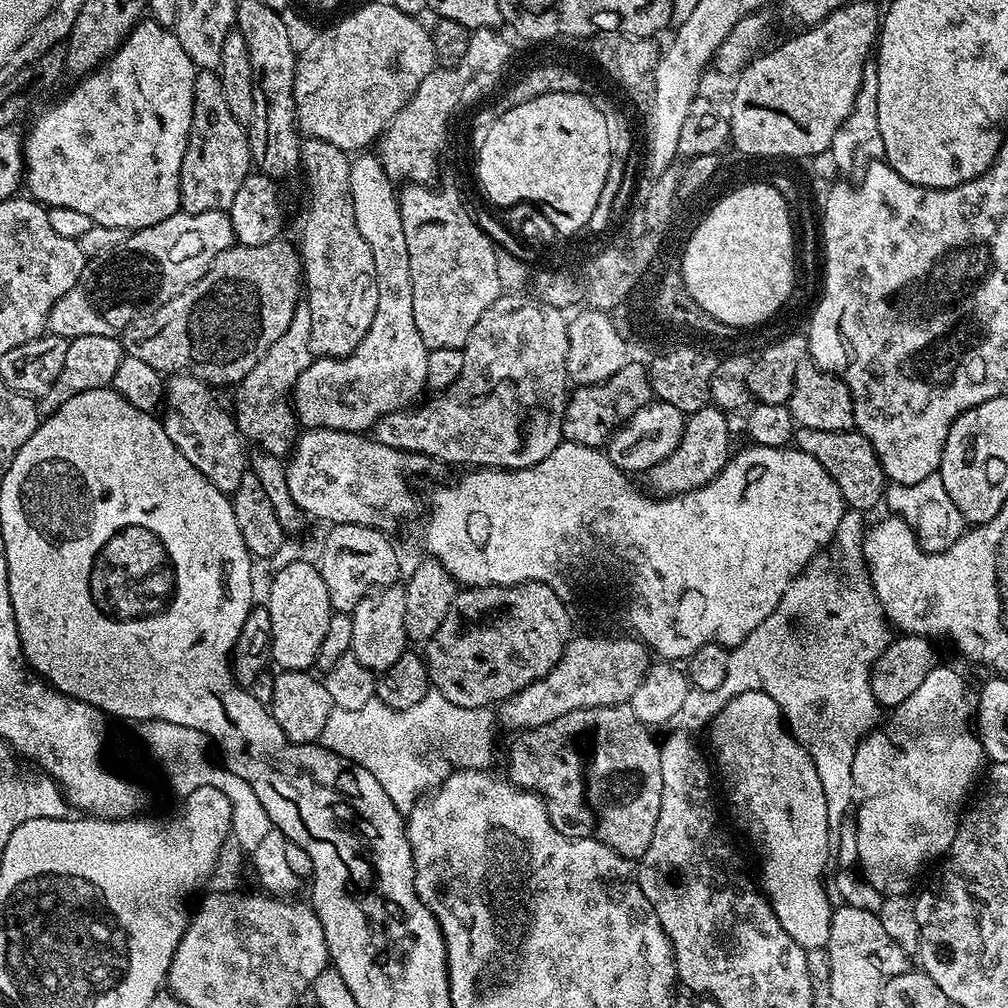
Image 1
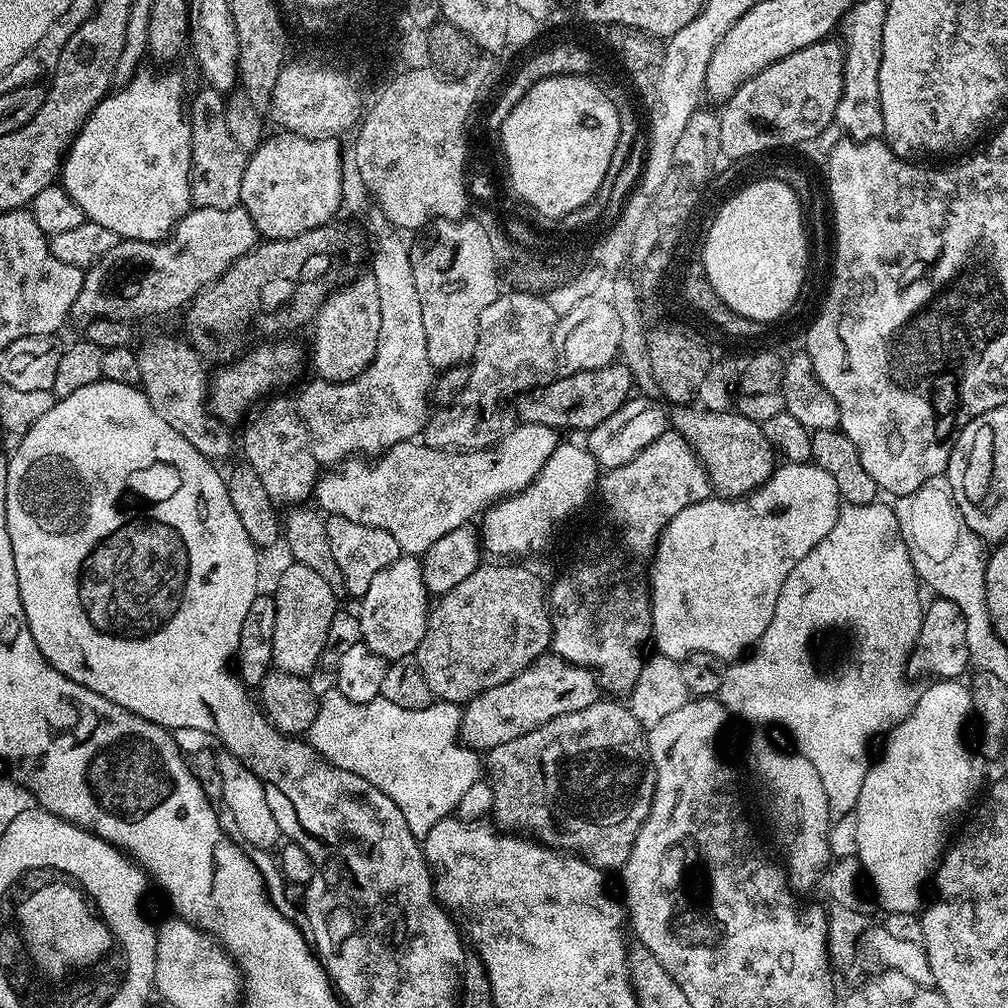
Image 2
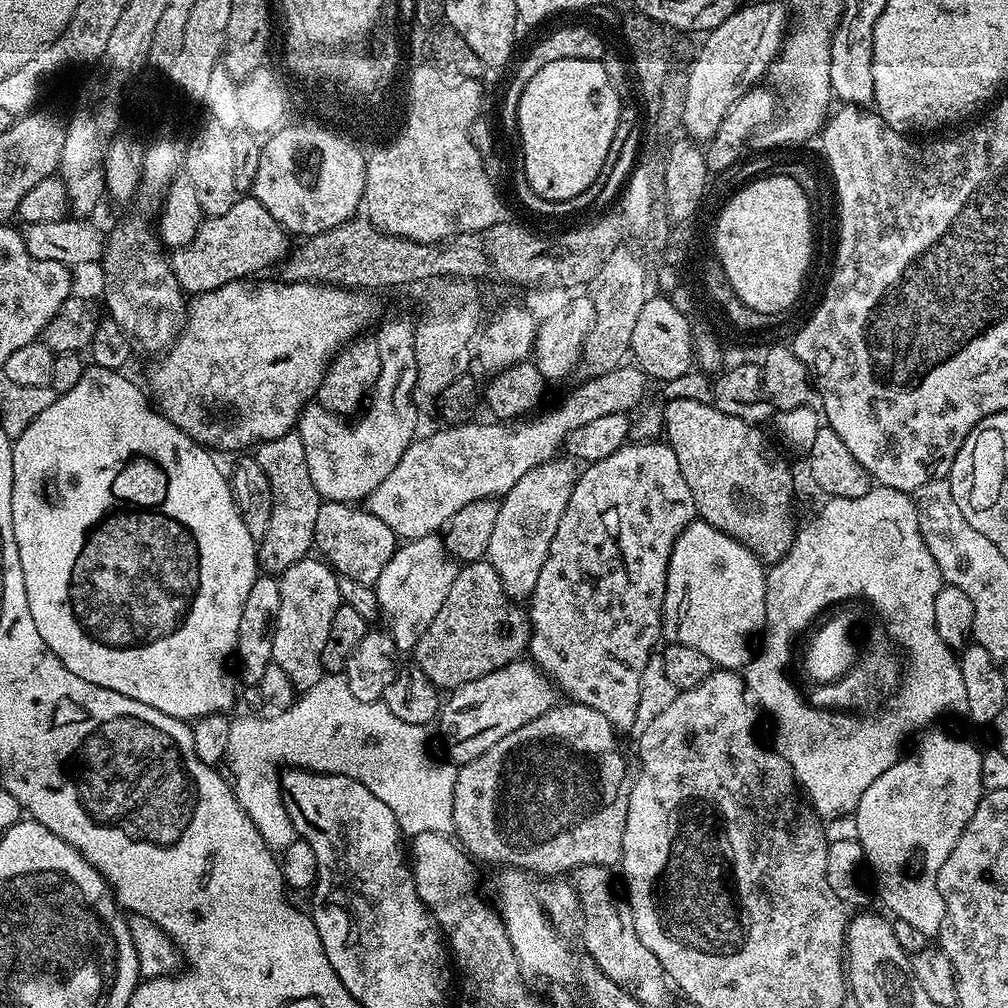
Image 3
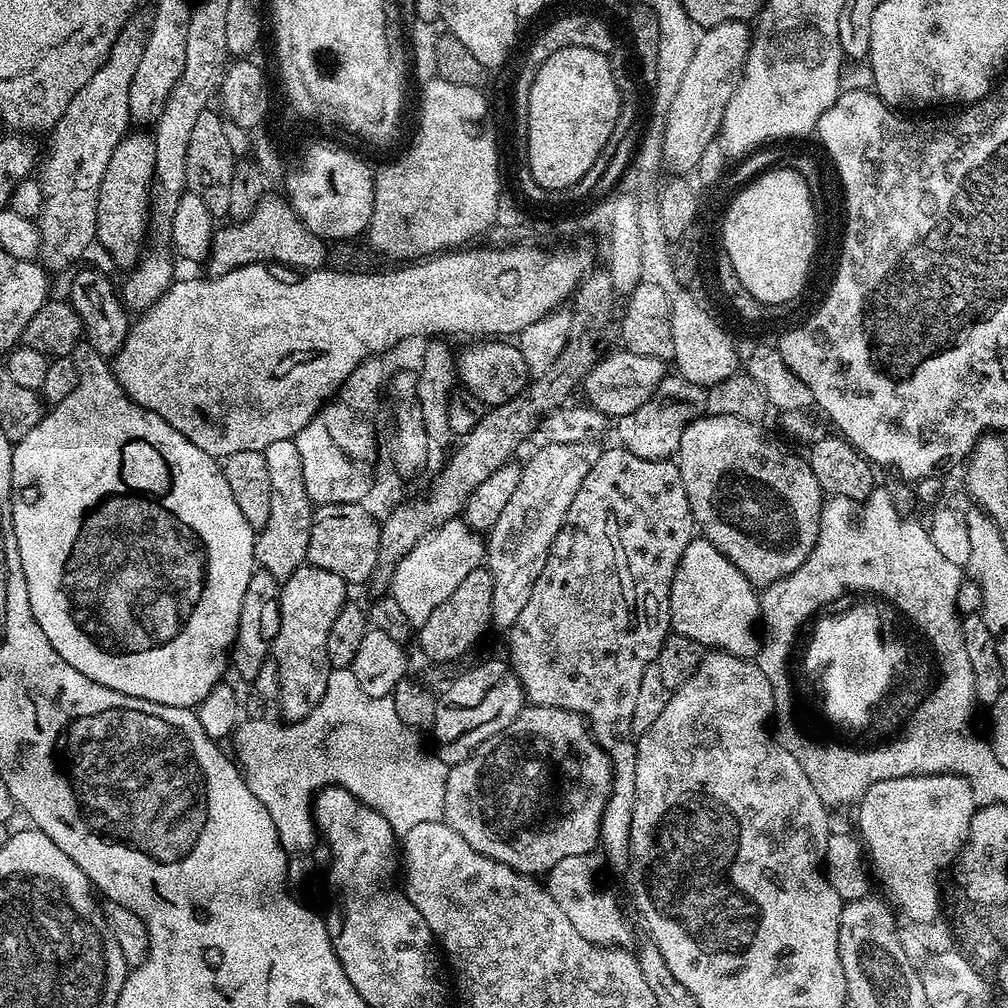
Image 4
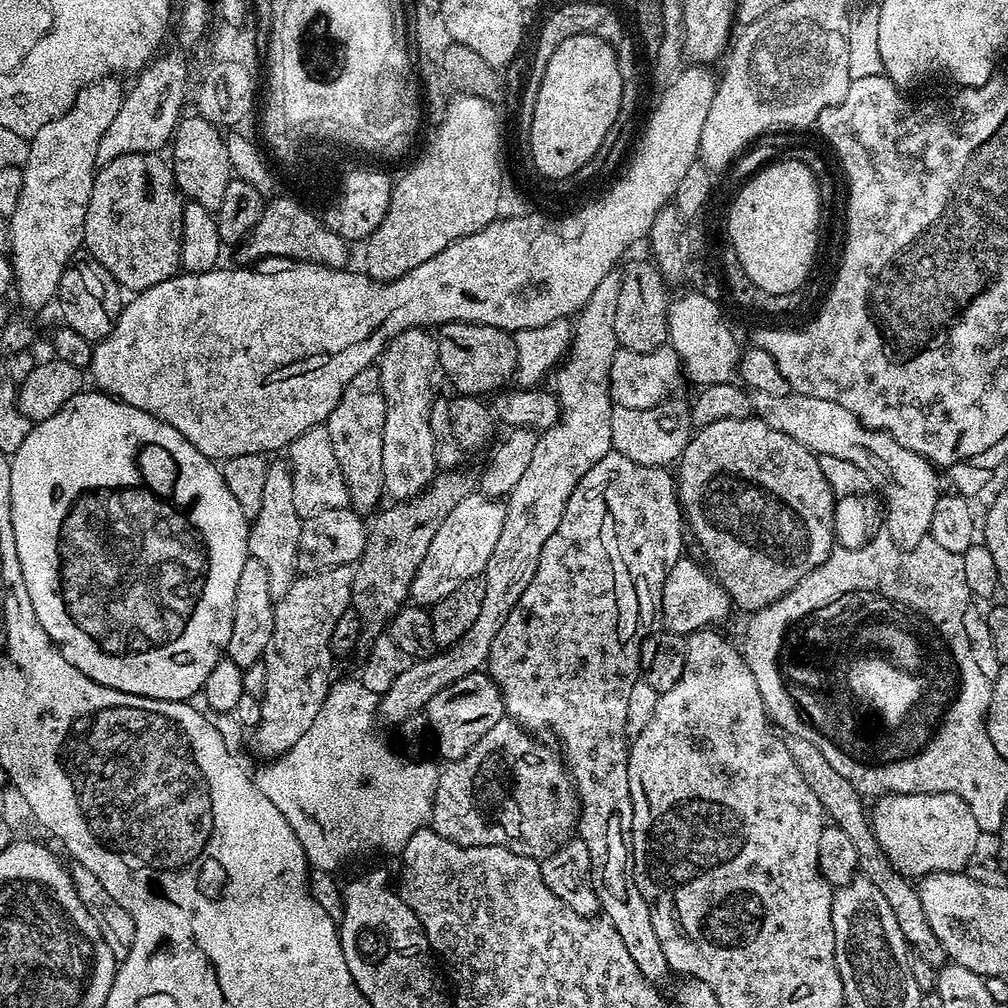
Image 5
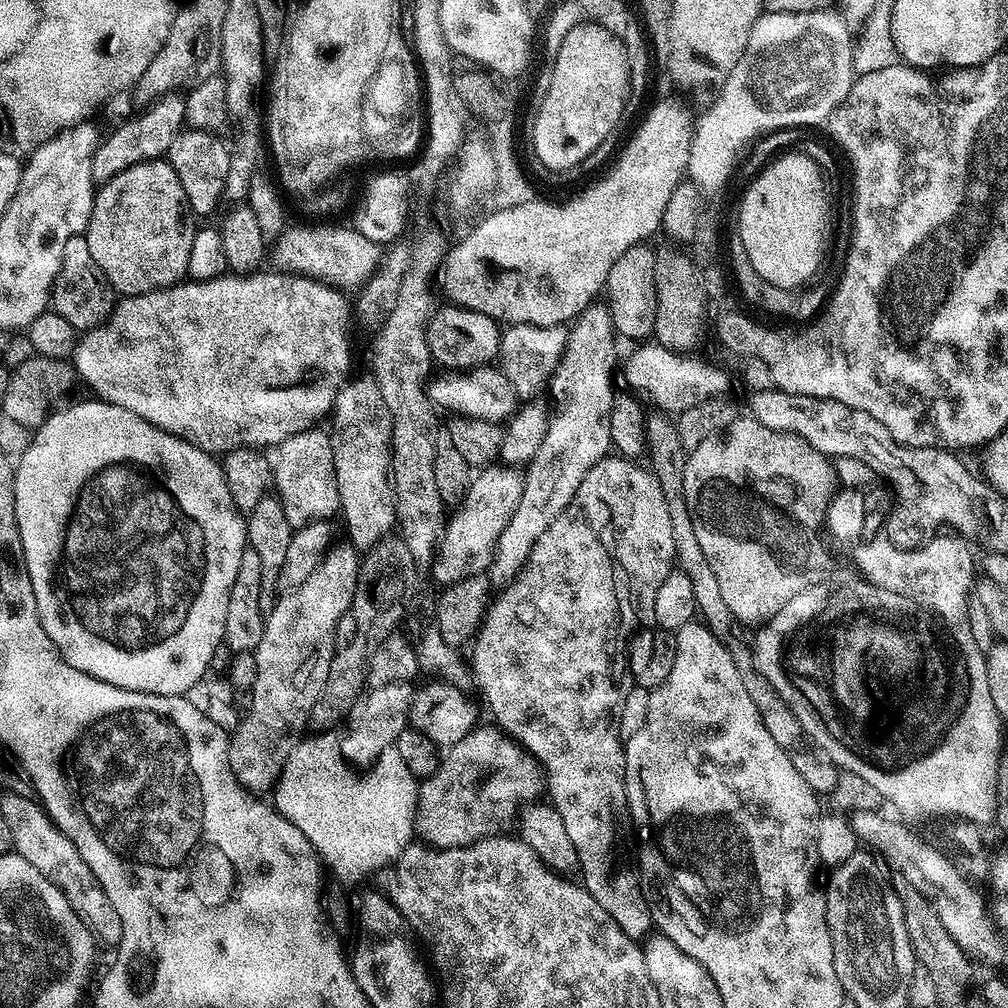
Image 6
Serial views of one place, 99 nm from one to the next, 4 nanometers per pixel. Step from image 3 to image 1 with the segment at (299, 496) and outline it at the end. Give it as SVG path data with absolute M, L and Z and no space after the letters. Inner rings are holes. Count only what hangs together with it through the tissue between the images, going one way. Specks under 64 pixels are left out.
M307 303L297 304L294 310L294 318L290 326L274 346L235 385L236 406L232 408L233 419L236 428L244 438L252 445L256 444L261 451L278 457L285 457L292 451L298 435L298 421L296 419L295 405L292 402L292 391L296 389L296 379L306 366L312 364L314 357L310 346L310 310Z

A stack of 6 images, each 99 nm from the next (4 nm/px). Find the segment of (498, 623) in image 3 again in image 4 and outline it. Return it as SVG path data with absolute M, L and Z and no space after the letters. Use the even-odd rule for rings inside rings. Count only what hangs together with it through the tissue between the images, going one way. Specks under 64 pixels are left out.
M481 566L470 570L466 578L462 578L458 590L442 602L426 618L426 622L419 625L420 648L436 664L444 664L447 660L452 660L455 656L463 654L467 648L472 648L480 640L480 635L487 628L490 628L492 619L492 576L487 567Z

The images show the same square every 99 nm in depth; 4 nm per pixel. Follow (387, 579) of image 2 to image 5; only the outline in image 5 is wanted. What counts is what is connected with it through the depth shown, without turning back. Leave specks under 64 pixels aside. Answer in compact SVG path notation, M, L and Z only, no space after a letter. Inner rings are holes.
M479 494L462 498L434 534L430 548L414 574L411 599L420 606L437 604L446 598L446 594L458 590L466 578L481 575L490 562L490 554L494 554L494 546L498 543L498 534L502 534L505 518L506 507L499 499Z

